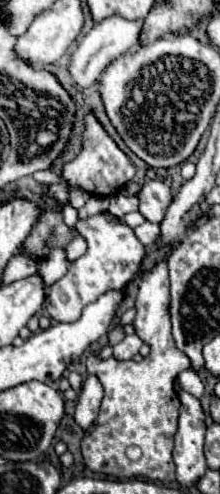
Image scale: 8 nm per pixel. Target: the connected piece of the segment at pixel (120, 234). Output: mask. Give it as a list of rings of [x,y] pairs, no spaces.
[[[96,214],[92,218],[78,220],[76,230],[86,238],[88,250],[84,256],[70,262],[66,276],[48,286],[46,310],[56,322],[76,322],[86,304],[96,302],[108,290],[124,288],[136,274],[144,256],[144,246],[138,242],[132,228],[118,224],[112,218],[114,216],[108,214]]]

